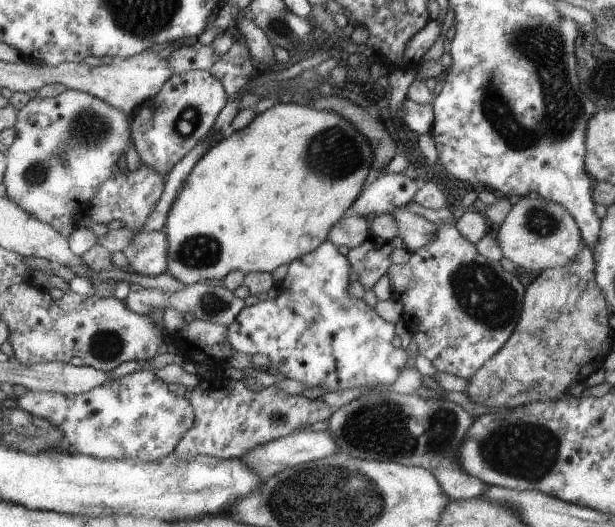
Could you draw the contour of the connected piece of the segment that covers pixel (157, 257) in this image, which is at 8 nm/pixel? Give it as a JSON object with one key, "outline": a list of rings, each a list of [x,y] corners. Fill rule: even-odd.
{"outline":[[[162,230],[138,233],[124,249],[126,271],[143,276],[164,274],[168,263],[168,241]]]}

